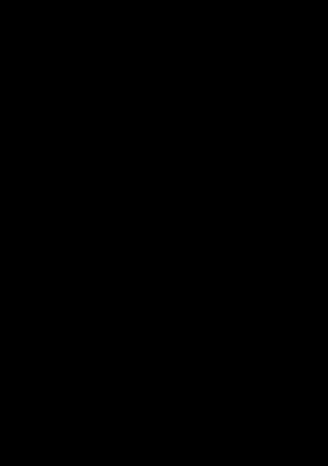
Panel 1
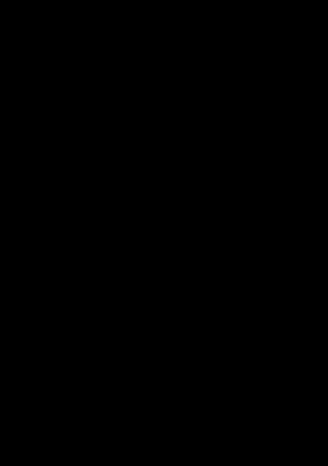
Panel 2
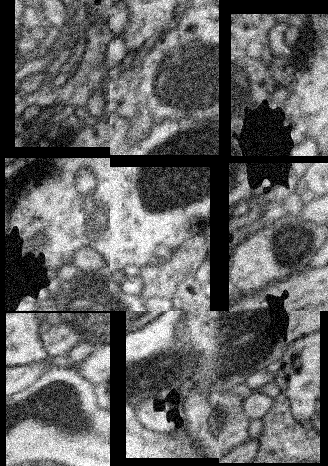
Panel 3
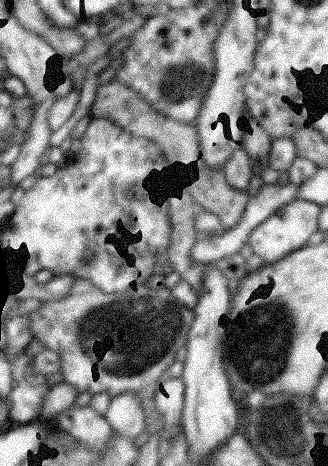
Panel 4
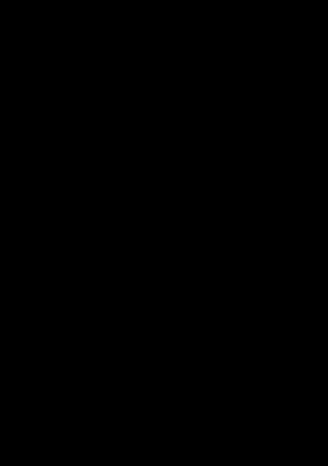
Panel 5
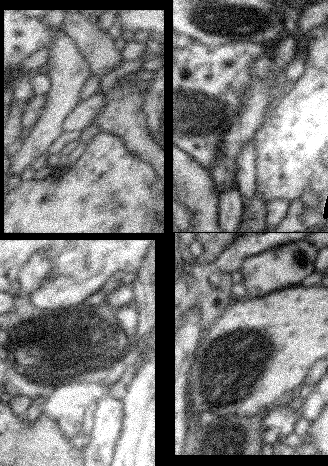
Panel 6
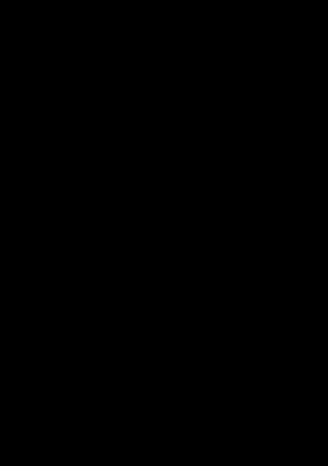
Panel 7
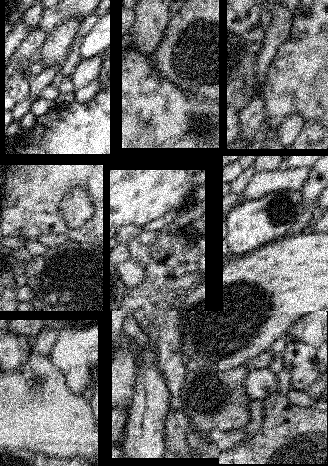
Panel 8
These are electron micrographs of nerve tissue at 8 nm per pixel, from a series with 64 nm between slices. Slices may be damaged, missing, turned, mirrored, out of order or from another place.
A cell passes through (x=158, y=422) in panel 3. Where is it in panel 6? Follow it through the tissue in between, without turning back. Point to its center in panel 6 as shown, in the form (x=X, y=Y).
(x=99, y=454)

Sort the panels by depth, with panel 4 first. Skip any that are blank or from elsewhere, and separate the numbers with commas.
4, 6, 8, 3

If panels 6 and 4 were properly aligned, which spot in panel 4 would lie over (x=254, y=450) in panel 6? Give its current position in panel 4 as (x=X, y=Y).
(x=314, y=425)

